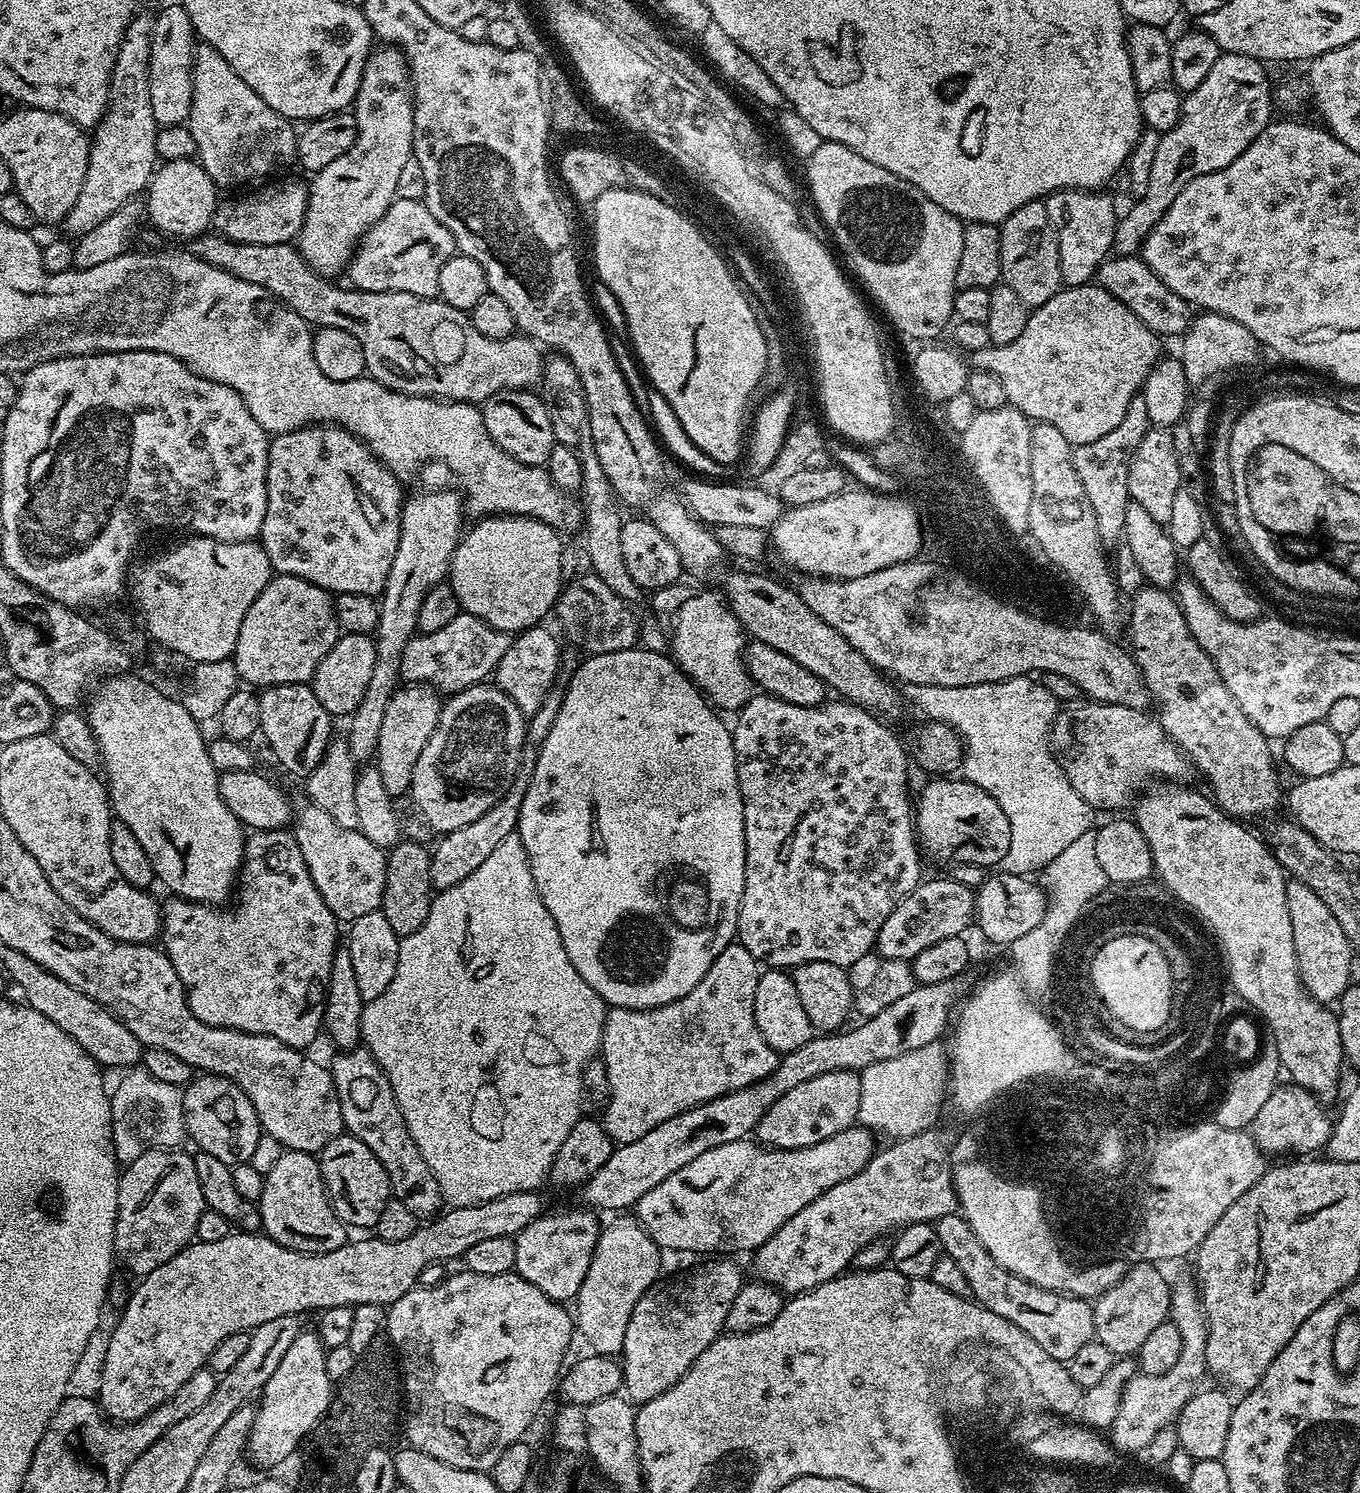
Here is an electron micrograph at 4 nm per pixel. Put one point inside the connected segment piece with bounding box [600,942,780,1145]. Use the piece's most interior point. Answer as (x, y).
(660, 1062)

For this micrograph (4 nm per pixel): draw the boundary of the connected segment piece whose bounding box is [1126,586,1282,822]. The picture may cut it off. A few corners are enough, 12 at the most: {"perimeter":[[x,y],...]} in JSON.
{"perimeter":[[1167,588],[1131,593],[1130,651],[1166,734],[1252,822],[1272,748]]}

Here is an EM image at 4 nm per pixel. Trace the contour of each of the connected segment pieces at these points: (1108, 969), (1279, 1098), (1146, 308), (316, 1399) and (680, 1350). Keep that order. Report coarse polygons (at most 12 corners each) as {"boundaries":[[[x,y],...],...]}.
{"boundaries":[[[1140,936],[1094,962],[1098,1001],[1117,1025],[1168,1016],[1168,966]],[[1277,1083],[1250,1129],[1265,1154],[1316,1154],[1333,1121],[1310,1090]],[[1139,255],[1095,279],[1161,338],[1183,337],[1193,305]],[[301,1330],[258,1397],[246,1449],[282,1463],[328,1413],[334,1382]],[[732,1258],[648,1289],[622,1353],[623,1395],[658,1398],[726,1328]]]}

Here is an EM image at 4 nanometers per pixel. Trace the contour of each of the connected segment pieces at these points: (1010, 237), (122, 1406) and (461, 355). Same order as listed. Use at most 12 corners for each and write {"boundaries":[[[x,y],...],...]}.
{"boundaries":[[[1043,199],[999,225],[1000,279],[1031,310],[1062,287]],[[539,1191],[398,1242],[193,1242],[123,1305],[98,1403],[141,1420],[229,1334],[398,1302],[435,1260],[514,1238]],[[197,236],[191,255],[361,343],[395,392],[480,406],[535,389],[523,334],[439,298],[319,276],[292,244]]]}

